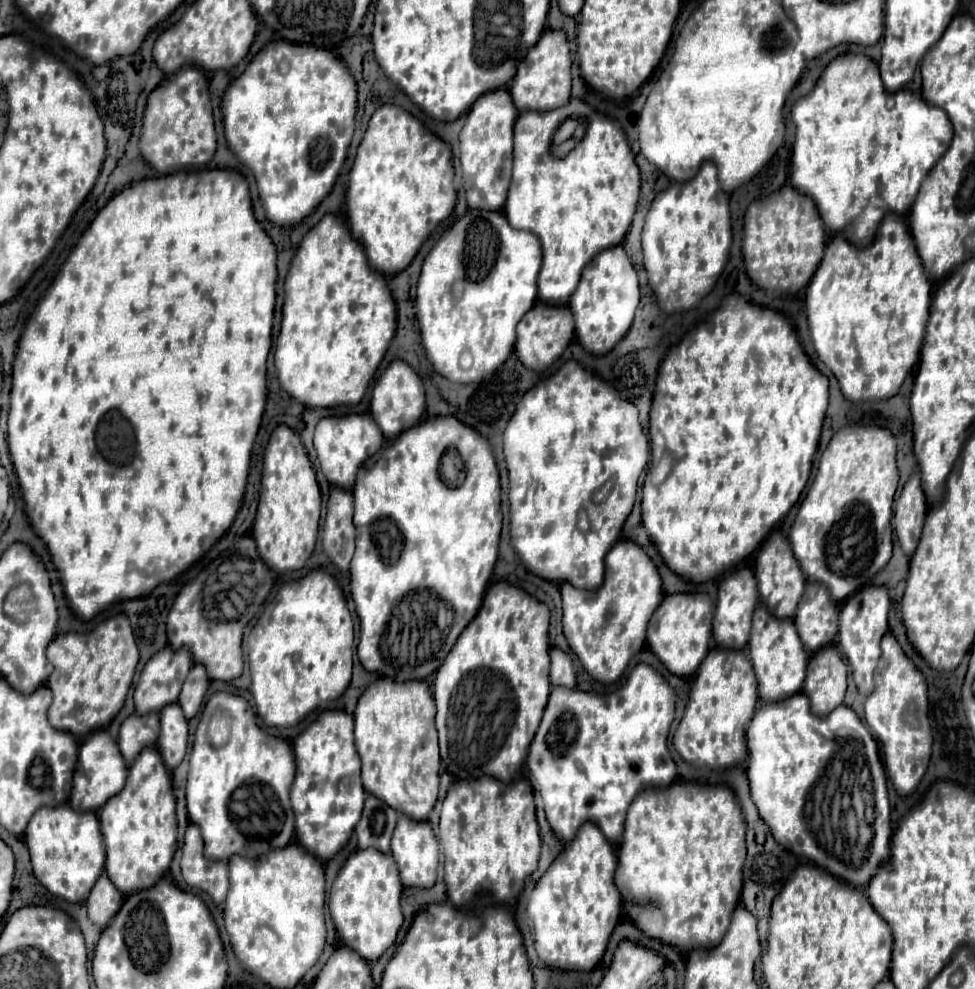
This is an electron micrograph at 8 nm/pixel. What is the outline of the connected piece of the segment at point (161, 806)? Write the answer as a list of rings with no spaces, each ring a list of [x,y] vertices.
[[[145,748],[129,768],[125,788],[97,812],[107,846],[105,872],[109,880],[129,896],[155,886],[169,870],[177,848],[177,818],[171,774],[155,748]]]

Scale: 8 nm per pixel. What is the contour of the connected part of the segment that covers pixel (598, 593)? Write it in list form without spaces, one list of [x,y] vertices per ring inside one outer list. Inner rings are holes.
[[[629,540],[617,542],[605,560],[605,582],[597,590],[577,590],[561,584],[563,596],[563,634],[569,648],[577,654],[583,668],[601,684],[617,682],[631,658],[645,646],[645,630],[653,610],[665,598],[661,576],[651,558]]]

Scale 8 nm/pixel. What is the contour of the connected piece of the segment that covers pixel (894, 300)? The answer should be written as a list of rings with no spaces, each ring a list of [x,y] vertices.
[[[889,214],[879,226],[875,242],[867,248],[857,248],[843,236],[835,236],[827,244],[821,266],[805,290],[807,326],[817,356],[837,378],[845,400],[887,400],[899,392],[903,380],[919,362],[919,350],[929,318],[929,302],[931,282],[901,216]]]

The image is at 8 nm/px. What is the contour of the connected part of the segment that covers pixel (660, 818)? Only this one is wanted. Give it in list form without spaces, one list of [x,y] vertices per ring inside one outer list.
[[[675,782],[669,788],[647,788],[629,806],[625,834],[615,872],[623,898],[623,912],[639,932],[677,948],[683,954],[695,948],[713,948],[729,928],[731,914],[739,906],[745,862],[745,820],[729,788],[711,788]]]

